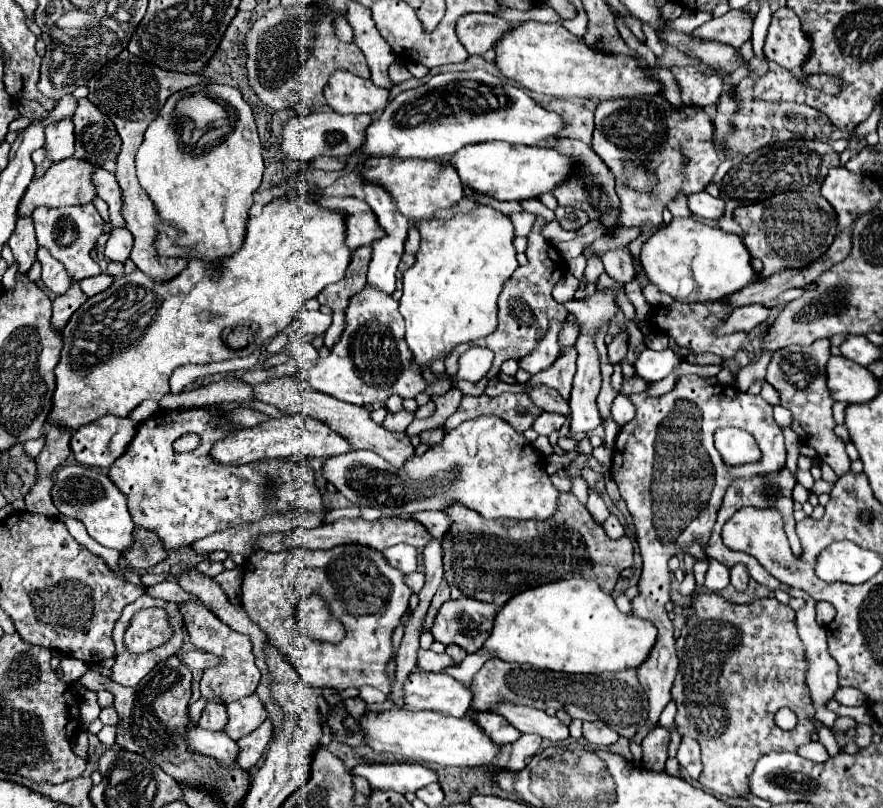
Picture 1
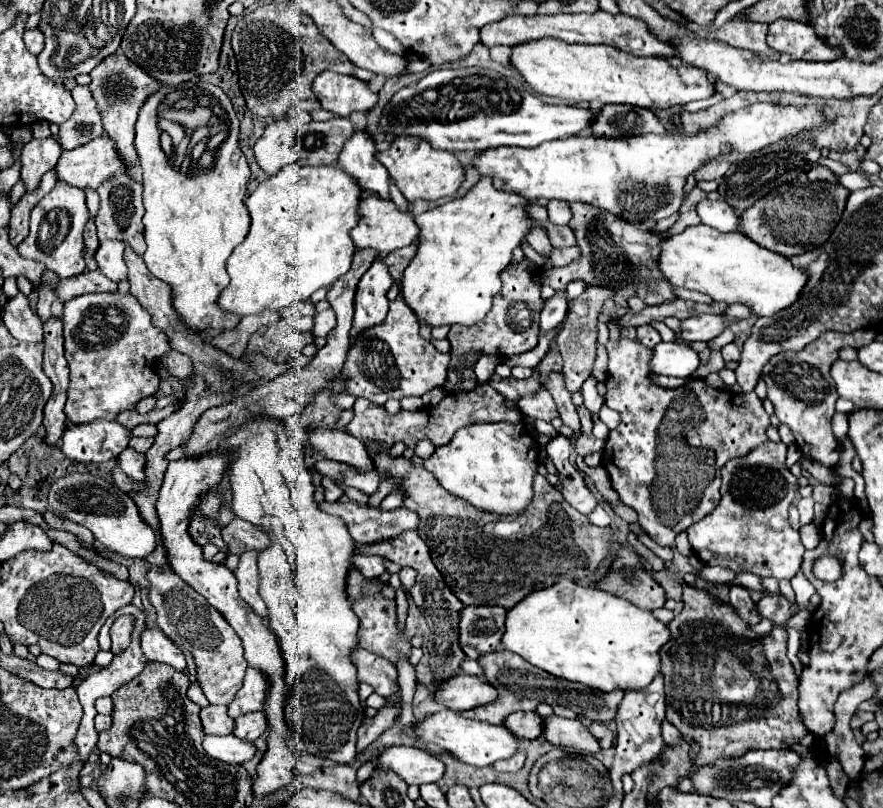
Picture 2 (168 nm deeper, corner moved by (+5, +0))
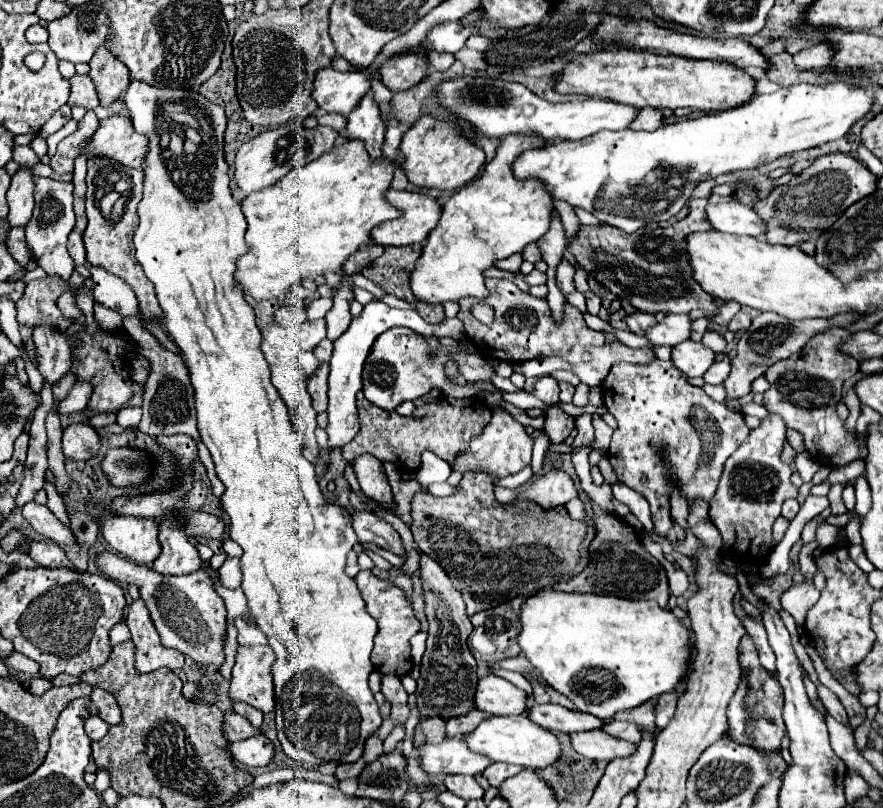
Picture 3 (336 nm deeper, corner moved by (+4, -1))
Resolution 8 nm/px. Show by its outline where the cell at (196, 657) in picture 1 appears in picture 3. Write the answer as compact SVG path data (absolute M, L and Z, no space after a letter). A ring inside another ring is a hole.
M135 600L129 606L127 614L127 626L131 630L131 640L137 648L135 652L135 668L139 672L153 672L157 668L183 668L185 658L181 652L175 652L173 648L163 648L159 634L155 632L155 626L151 624L147 606L143 600Z

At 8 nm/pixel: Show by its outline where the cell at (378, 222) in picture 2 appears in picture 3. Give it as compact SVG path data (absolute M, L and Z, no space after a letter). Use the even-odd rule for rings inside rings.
M387 190L385 192L385 200L393 206L393 208L399 208L401 216L395 218L395 220L389 220L389 222L383 222L379 226L375 226L371 230L371 240L379 246L407 246L407 244L423 244L429 236L429 232L437 226L439 222L439 216L441 216L441 206L437 204L437 200L429 198L429 196L423 196L423 194L417 194L417 192L395 192L395 190Z

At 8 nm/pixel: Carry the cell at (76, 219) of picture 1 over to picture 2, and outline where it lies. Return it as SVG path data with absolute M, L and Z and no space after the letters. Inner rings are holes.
M58 181L56 187L46 193L40 203L32 209L30 215L30 235L18 245L18 253L26 259L34 259L44 263L50 271L60 277L74 277L84 271L84 239L82 231L90 213L86 207L84 191L68 185L66 181Z

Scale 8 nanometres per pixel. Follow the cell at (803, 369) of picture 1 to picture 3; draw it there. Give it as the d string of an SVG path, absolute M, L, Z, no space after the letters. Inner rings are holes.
M833 328L821 334L815 334L805 352L799 352L787 360L773 364L765 378L771 384L765 392L765 408L771 414L777 414L785 420L785 426L797 430L803 436L805 450L819 460L819 464L829 468L839 468L855 458L865 458L865 444L857 444L855 434L843 428L843 420L835 414L835 406L841 400L841 386L847 378L857 374L857 360L843 356L839 344L847 340L853 332L843 328Z

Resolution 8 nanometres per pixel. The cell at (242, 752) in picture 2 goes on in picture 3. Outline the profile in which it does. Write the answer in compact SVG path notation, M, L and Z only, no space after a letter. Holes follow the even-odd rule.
M263 734L251 736L247 740L231 742L223 748L235 762L243 766L265 766L273 758L273 744Z

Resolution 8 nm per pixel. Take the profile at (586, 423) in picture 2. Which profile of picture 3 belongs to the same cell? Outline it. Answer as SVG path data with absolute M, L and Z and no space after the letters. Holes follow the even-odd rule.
M580 383L575 388L575 394L573 396L572 402L577 406L585 406L589 403L588 395L589 395L590 387L585 383Z

